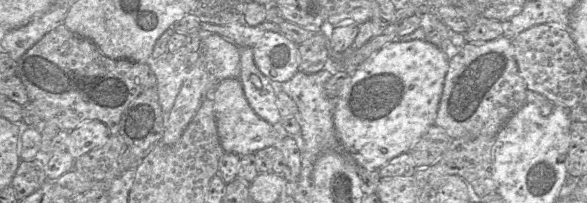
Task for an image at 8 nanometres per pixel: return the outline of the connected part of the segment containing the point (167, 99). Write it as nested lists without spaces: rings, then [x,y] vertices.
[[[166,53],[160,58],[150,58],[147,64],[157,79],[159,103],[162,111],[168,114],[187,78],[189,66],[172,65],[166,59]]]

